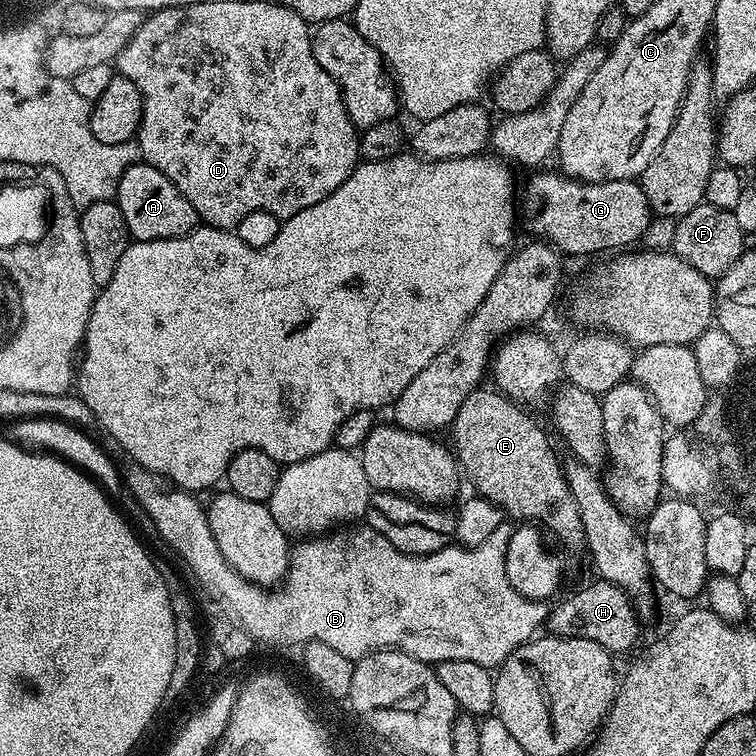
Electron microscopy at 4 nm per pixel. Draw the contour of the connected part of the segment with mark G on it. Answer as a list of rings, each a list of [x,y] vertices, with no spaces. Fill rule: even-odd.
[[[556,170],[544,171],[529,175],[532,177],[522,184],[522,191],[518,196],[518,220],[523,231],[525,228],[526,231],[533,232],[536,235],[533,237],[551,244],[565,257],[592,256],[595,252],[611,253],[613,250],[624,250],[635,245],[632,244],[635,240],[643,241],[644,231],[654,219],[654,213],[636,180],[603,180],[597,184],[585,184],[583,180],[571,179]]]

